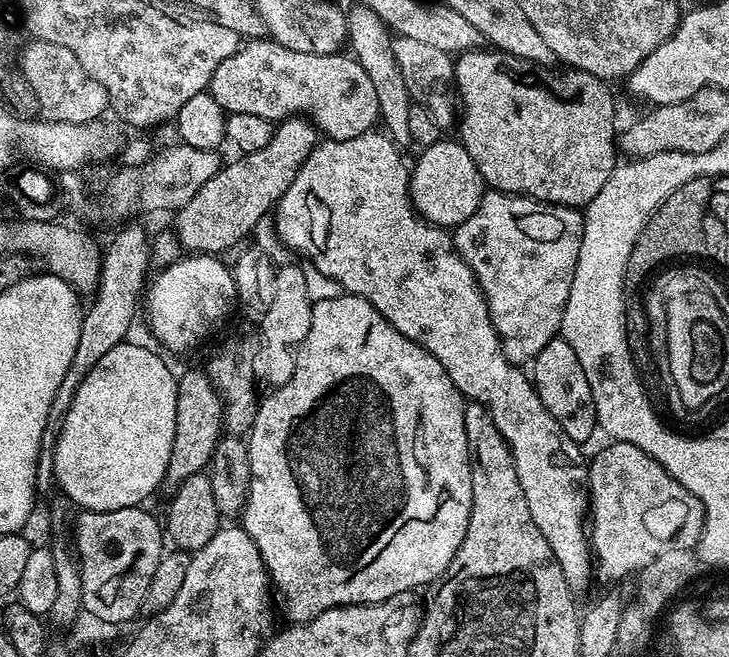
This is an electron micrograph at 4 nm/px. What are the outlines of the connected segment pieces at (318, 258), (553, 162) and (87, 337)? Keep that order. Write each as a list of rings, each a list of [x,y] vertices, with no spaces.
[[[373,130],[362,134],[358,138],[346,138],[345,140],[321,139],[313,149],[312,153],[302,162],[301,169],[297,172],[297,177],[290,183],[289,189],[281,195],[279,201],[275,203],[274,215],[276,214],[276,232],[280,235],[280,240],[288,248],[293,248],[296,252],[301,252],[303,259],[310,263],[334,280],[341,284],[345,293],[361,296],[398,334],[410,338],[418,346],[422,346],[438,362],[442,362],[442,370],[450,374],[450,382],[460,391],[460,395],[467,398],[471,403],[480,404],[490,414],[498,434],[508,443],[508,448],[512,452],[514,470],[518,474],[518,482],[522,486],[522,494],[526,494],[526,506],[530,506],[530,518],[534,518],[534,526],[542,530],[542,538],[550,542],[550,550],[554,550],[554,558],[558,558],[558,566],[562,566],[562,574],[566,574],[566,582],[573,590],[580,590],[594,580],[594,557],[590,551],[590,536],[586,531],[586,513],[590,508],[590,493],[588,490],[588,464],[586,456],[582,453],[581,445],[576,444],[570,438],[566,438],[566,430],[554,422],[550,410],[542,406],[542,398],[538,398],[535,388],[532,386],[529,373],[519,364],[512,364],[506,358],[504,345],[500,343],[500,335],[494,330],[492,319],[488,316],[488,303],[485,302],[483,294],[480,292],[480,283],[476,280],[476,275],[466,266],[466,262],[456,253],[456,246],[453,237],[445,229],[439,228],[437,224],[429,224],[417,214],[412,207],[412,202],[408,198],[408,185],[406,181],[406,164],[400,157],[401,149],[392,143],[392,140],[383,131]]]
[[[477,46],[470,52],[459,53],[455,57],[454,92],[458,97],[458,139],[465,150],[474,158],[474,166],[478,166],[478,174],[482,174],[485,185],[498,192],[509,192],[512,196],[529,196],[532,200],[540,200],[543,204],[565,204],[568,208],[583,209],[606,186],[606,178],[610,178],[618,163],[618,128],[612,125],[616,116],[616,104],[612,101],[612,92],[605,81],[599,80],[594,74],[586,74],[577,68],[565,67],[564,72],[551,72],[548,66],[524,66],[521,72],[511,72],[508,68],[500,68],[501,53],[496,50],[483,52]]]
[[[128,224],[120,228],[112,236],[108,249],[103,249],[102,259],[98,264],[98,279],[91,297],[92,305],[87,305],[82,326],[78,334],[78,350],[74,350],[74,362],[70,370],[66,370],[66,378],[62,378],[62,386],[58,386],[58,394],[54,394],[54,402],[50,406],[49,421],[59,422],[70,410],[70,402],[86,374],[114,346],[125,343],[129,339],[128,331],[132,328],[132,319],[138,316],[138,305],[142,300],[142,291],[146,286],[144,274],[150,265],[150,236],[144,233],[140,224]]]

